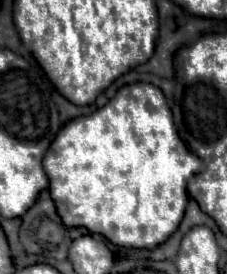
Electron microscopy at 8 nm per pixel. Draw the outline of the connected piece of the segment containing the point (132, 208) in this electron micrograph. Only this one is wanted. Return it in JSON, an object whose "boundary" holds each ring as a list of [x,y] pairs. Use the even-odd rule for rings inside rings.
{"boundary":[[[152,83],[124,85],[102,109],[88,117],[72,119],[56,135],[44,155],[44,171],[50,179],[50,195],[66,227],[86,227],[110,243],[134,249],[162,245],[180,225],[188,193],[186,179],[202,169],[202,159],[178,139],[164,93]]]}

